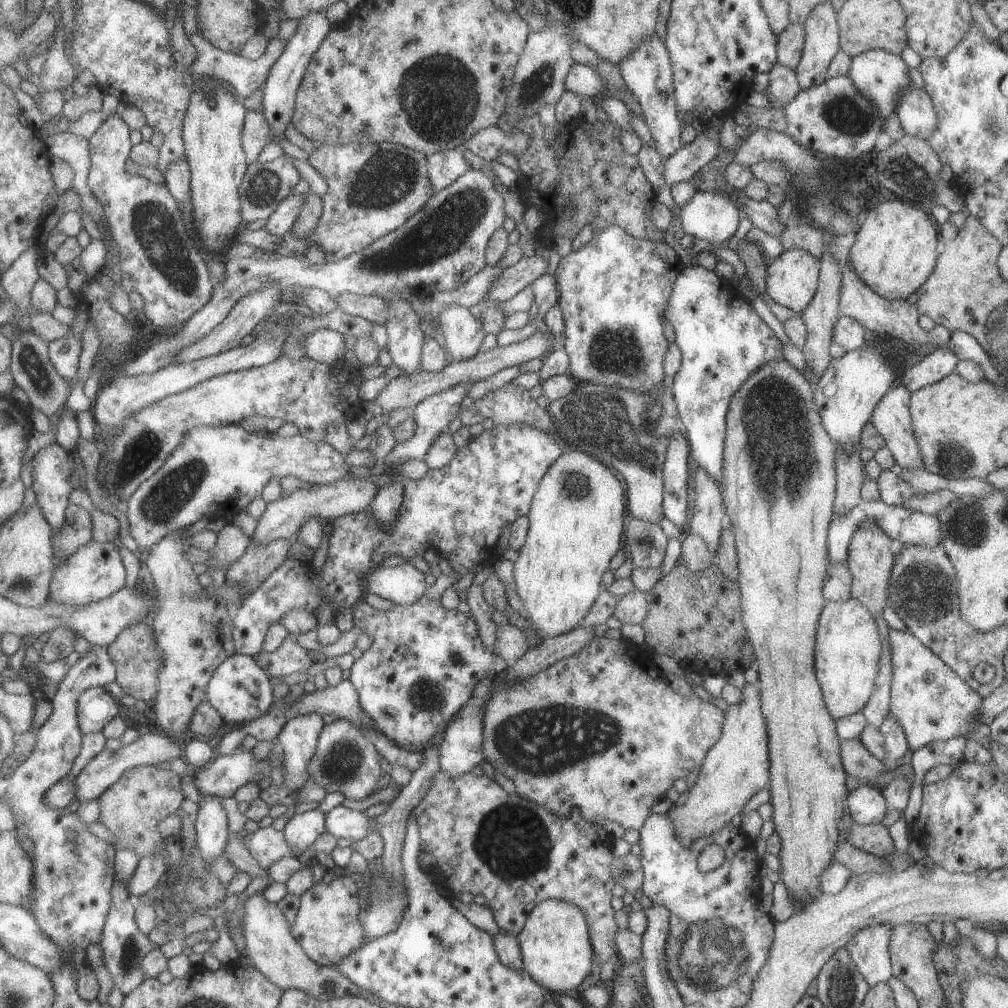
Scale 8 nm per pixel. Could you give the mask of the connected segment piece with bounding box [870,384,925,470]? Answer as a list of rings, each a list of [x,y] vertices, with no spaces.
[[[896,386],[878,402],[870,421],[882,434],[896,465],[906,470],[920,470],[925,467],[918,440],[914,436],[914,424],[909,410],[910,399],[911,392],[906,386]]]

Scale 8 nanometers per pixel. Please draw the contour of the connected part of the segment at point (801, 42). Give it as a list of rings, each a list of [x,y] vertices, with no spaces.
[[[791,22],[777,38],[777,63],[795,71],[805,45],[805,27]]]

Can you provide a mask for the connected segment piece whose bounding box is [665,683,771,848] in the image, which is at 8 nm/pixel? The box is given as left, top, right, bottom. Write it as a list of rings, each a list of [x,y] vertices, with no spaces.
[[[746,683],[743,686],[742,700],[736,704],[722,704],[725,720],[720,740],[706,753],[688,800],[684,804],[672,803],[665,813],[670,816],[674,832],[686,848],[690,848],[698,836],[712,836],[716,830],[724,828],[736,814],[743,813],[744,804],[754,794],[770,784],[768,730],[762,712],[760,687],[754,685]]]

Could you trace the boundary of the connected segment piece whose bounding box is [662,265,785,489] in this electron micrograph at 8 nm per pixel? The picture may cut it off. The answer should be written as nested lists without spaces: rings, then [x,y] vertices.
[[[694,265],[693,267],[684,267],[680,276],[676,278],[674,282],[674,288],[672,288],[672,296],[668,300],[668,306],[662,310],[662,320],[665,324],[670,324],[674,334],[670,337],[671,341],[675,341],[678,344],[678,348],[681,350],[682,354],[682,366],[681,369],[673,376],[673,386],[671,391],[674,395],[674,400],[676,401],[677,411],[679,418],[683,422],[683,434],[687,437],[688,443],[690,444],[690,458],[694,458],[694,462],[700,468],[704,468],[708,472],[708,476],[714,478],[714,482],[718,482],[718,486],[722,489],[722,468],[724,464],[724,448],[725,448],[725,436],[727,429],[726,417],[728,414],[728,408],[730,408],[730,401],[732,396],[738,392],[738,389],[745,380],[748,380],[750,376],[754,376],[754,372],[759,368],[762,368],[764,364],[772,362],[772,360],[784,360],[784,355],[782,352],[783,346],[779,338],[773,332],[773,330],[758,316],[754,307],[751,306],[750,300],[746,298],[739,290],[732,284],[729,280],[720,280],[715,271],[708,270],[699,265]]]

